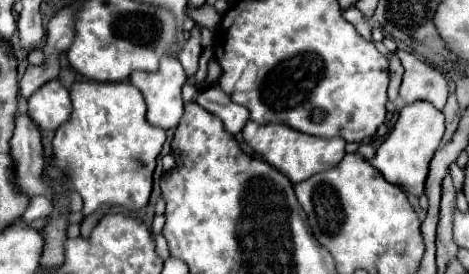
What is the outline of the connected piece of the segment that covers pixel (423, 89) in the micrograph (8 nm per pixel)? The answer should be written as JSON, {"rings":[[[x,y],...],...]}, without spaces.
{"rings":[[[398,51],[398,57],[404,65],[404,79],[400,85],[402,101],[412,103],[416,99],[424,99],[430,101],[436,109],[442,109],[448,97],[446,77],[412,53]]]}

